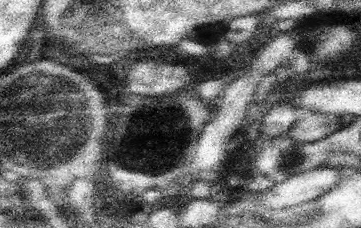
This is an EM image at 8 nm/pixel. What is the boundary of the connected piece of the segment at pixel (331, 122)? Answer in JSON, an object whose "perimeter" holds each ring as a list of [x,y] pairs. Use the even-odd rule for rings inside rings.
{"perimeter":[[[302,112],[291,126],[289,135],[299,143],[318,142],[341,129],[341,116],[336,113]]]}

